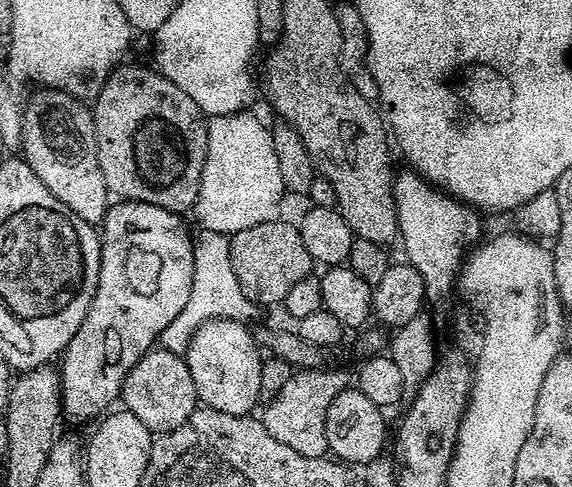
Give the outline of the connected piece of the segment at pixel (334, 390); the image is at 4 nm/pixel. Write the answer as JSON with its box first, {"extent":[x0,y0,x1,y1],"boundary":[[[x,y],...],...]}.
{"extent":[261,366,349,458],"boundary":[[[332,366],[321,368],[304,368],[292,371],[289,382],[281,386],[277,396],[266,401],[267,408],[261,413],[261,419],[265,430],[277,438],[297,454],[305,454],[305,458],[317,458],[327,456],[327,439],[325,438],[325,410],[329,410],[329,402],[337,398],[342,388],[348,387],[349,380],[343,372],[338,372]]]}

